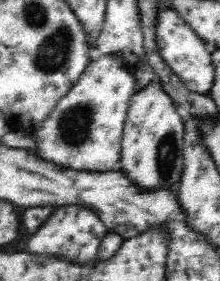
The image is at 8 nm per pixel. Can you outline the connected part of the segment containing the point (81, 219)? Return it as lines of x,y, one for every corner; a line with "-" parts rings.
80,205
55,207
49,217
28,238
31,253
56,255
68,261
84,262
97,256
101,238
108,232
103,220
92,210

